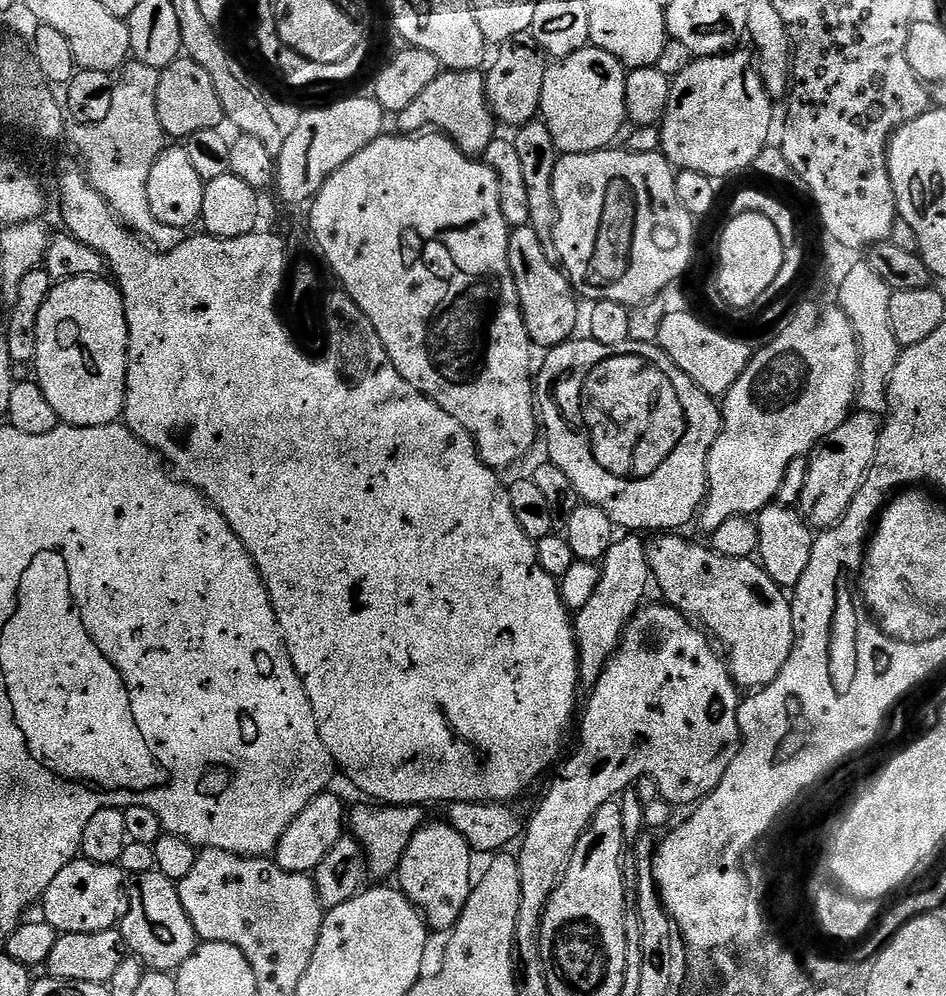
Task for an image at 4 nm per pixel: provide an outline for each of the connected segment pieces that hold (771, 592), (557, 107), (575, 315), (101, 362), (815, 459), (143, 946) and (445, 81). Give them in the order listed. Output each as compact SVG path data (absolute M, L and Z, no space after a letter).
M660 534L653 540L656 541L647 545L648 565L655 587L657 584L664 595L661 597L715 637L719 647L726 653L726 663L732 679L741 689L759 690L774 682L774 678L782 674L782 666L786 666L796 641L792 601L786 595L785 589L779 588L755 559L739 560L720 556L711 547L704 545L703 548L700 544L683 540L680 534Z
M591 46L578 50L569 56L561 56L556 64L547 69L542 82L542 98L539 115L554 138L556 151L566 156L577 156L587 152L602 152L617 143L616 135L625 131L624 124L628 120L626 110L626 78L628 72L614 54L606 54L606 50Z
M531 226L511 229L508 238L510 270L518 286L518 298L522 306L524 325L533 345L541 350L557 348L558 345L573 339L575 332L572 331L575 330L576 323L579 320L581 323L582 320L581 301L578 299L576 289L572 287L572 281L557 267L550 252L550 257L548 257L548 252L544 248L547 248L546 242L538 238L538 234Z
M104 276L70 278L53 283L42 310L38 310L38 350L34 379L42 394L54 406L61 422L74 428L117 423L124 414L126 374L128 373L128 327L124 299L119 288Z
M856 410L845 418L838 430L816 445L809 459L809 473L798 503L800 515L813 529L835 526L846 514L850 502L860 496L860 487L872 469L880 445L881 427L881 421L873 413Z
M155 870L131 877L118 931L124 936L125 949L153 972L175 973L198 947L198 937L182 906L179 887Z
M451 70L441 71L438 78L434 78L434 82L430 82L430 86L426 86L426 90L422 90L422 94L418 94L418 98L414 98L414 102L410 102L410 106L406 106L406 110L398 113L400 120L399 131L404 134L420 134L425 130L432 129L454 140L458 146L458 150L462 150L468 156L473 158L483 157L486 146L490 146L492 140L497 139L498 121L492 115L492 107L488 104L488 82L483 71L474 72L454 72Z

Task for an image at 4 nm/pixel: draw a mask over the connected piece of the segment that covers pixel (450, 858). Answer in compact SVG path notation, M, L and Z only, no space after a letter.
M448 822L425 823L414 834L410 846L406 846L406 854L402 854L398 869L398 887L427 920L429 929L449 931L460 921L474 883L472 859L474 853L468 840L462 838L462 834L458 834L458 830Z

